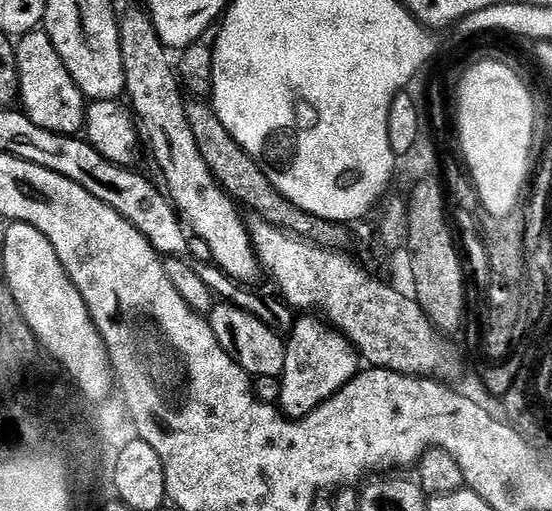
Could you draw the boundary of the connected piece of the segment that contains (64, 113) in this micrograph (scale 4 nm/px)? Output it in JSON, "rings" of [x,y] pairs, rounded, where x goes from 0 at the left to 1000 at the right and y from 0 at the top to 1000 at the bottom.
{"rings":[[[62,59],[43,68],[36,82],[31,94],[34,190],[42,196],[43,221],[82,254],[121,264],[145,260],[156,237],[154,190],[116,129],[94,78],[82,61]]]}

